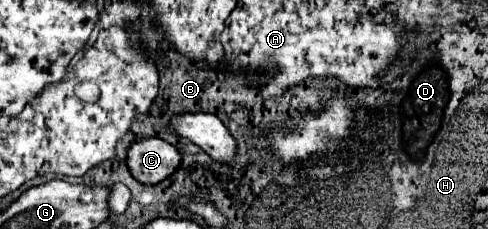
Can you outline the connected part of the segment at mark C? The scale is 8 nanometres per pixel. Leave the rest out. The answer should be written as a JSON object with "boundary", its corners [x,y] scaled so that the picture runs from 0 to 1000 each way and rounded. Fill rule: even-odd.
{"boundary":[[[328,598],[287,607],[262,651],[262,738],[295,808],[344,782],[369,729],[369,659]]]}

